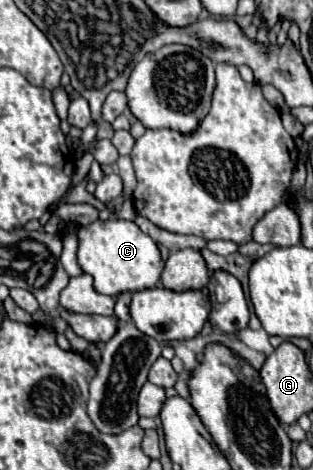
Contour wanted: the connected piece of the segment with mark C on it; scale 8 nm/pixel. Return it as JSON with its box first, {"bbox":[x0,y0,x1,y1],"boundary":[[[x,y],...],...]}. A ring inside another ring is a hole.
{"bbox":[77,219,163,297],"boundary":[[[107,219],[93,221],[77,231],[77,263],[79,267],[93,277],[93,289],[103,295],[117,297],[123,291],[141,291],[155,287],[163,273],[161,253],[155,241],[145,235],[133,221],[125,219]]]}

